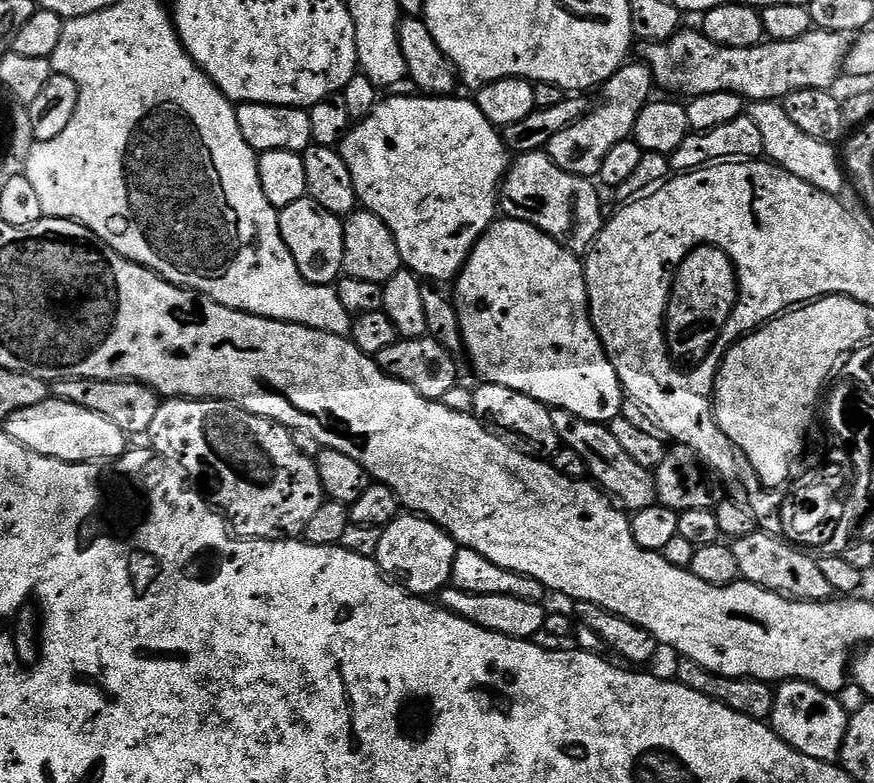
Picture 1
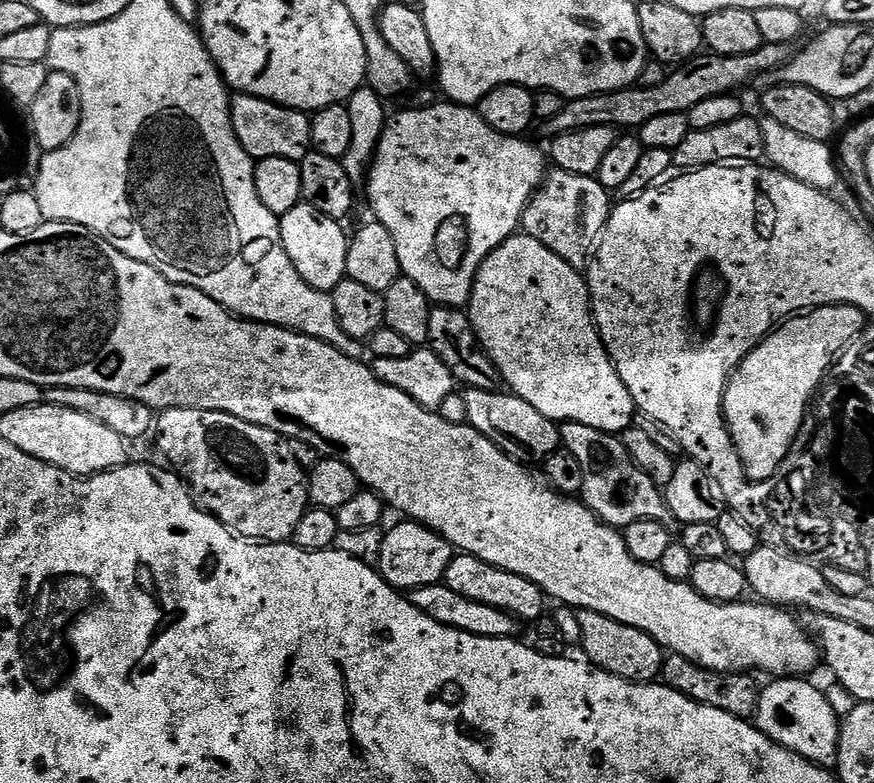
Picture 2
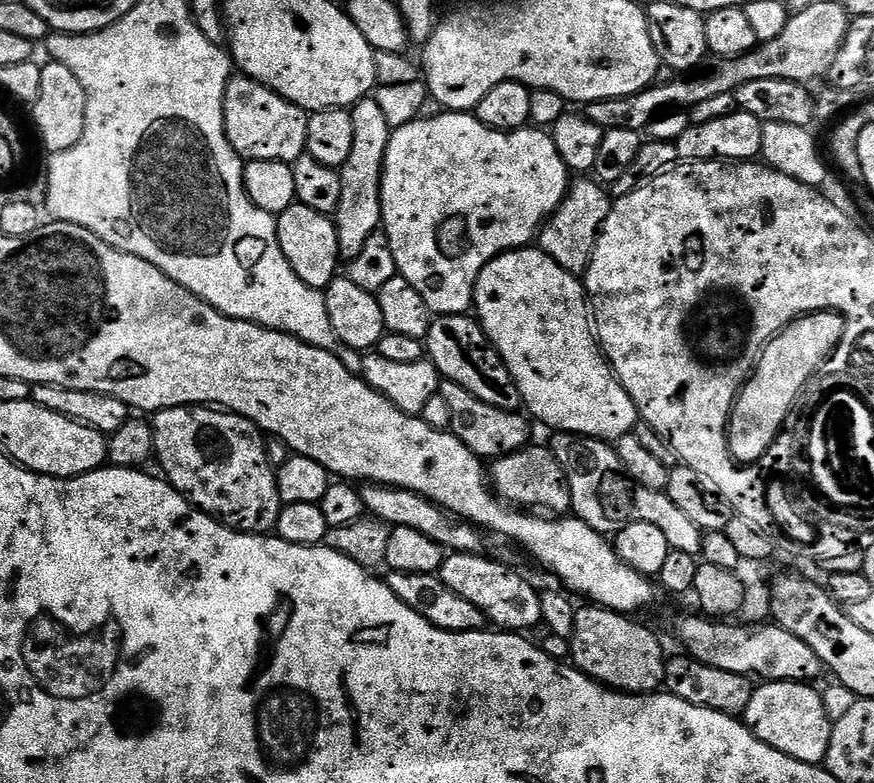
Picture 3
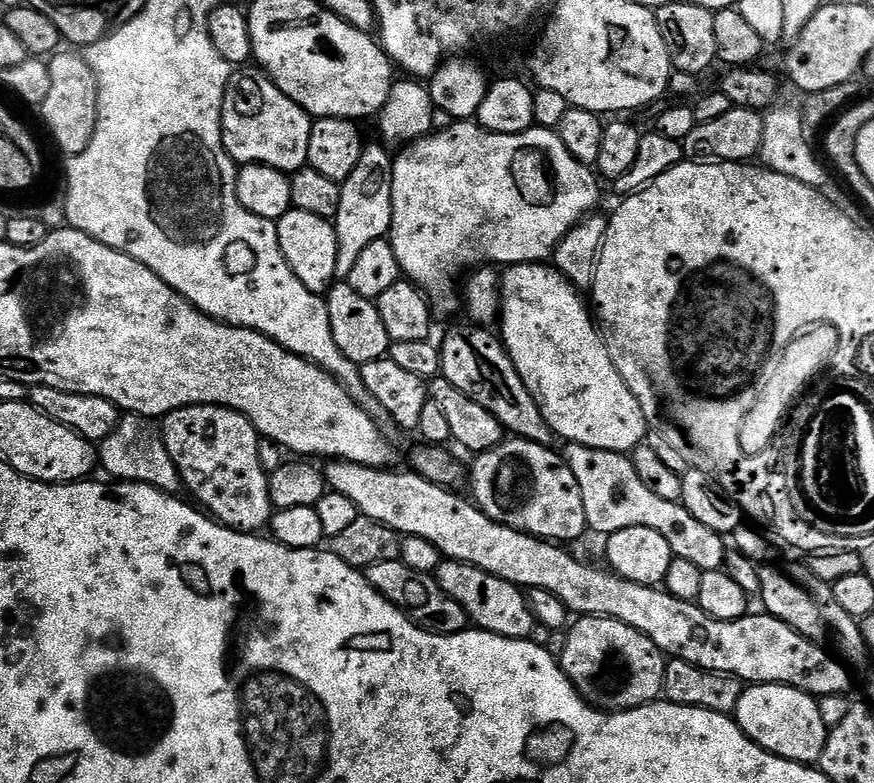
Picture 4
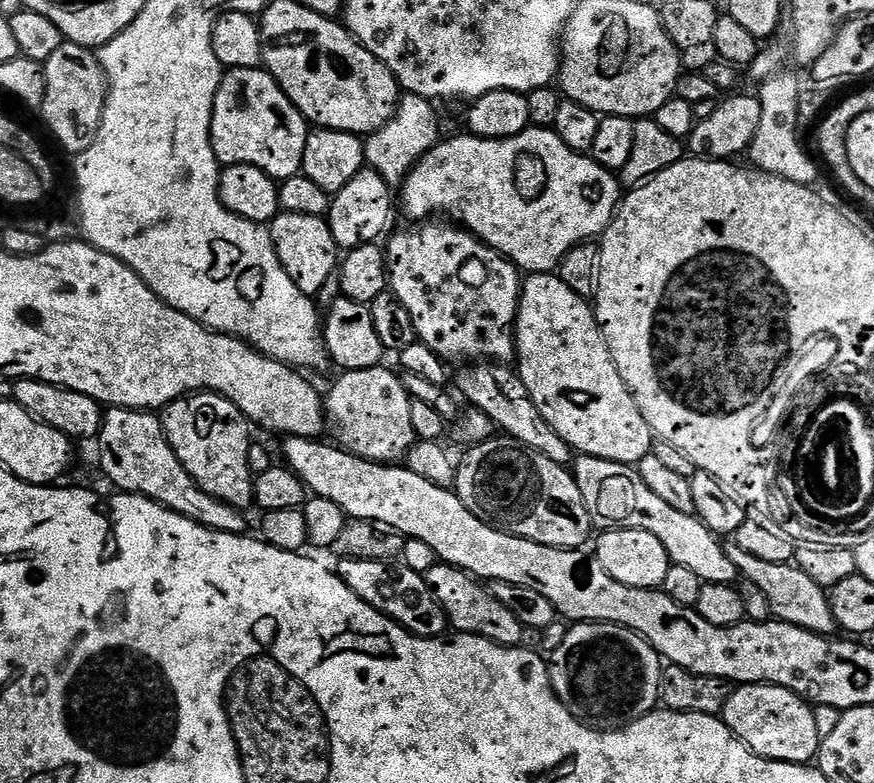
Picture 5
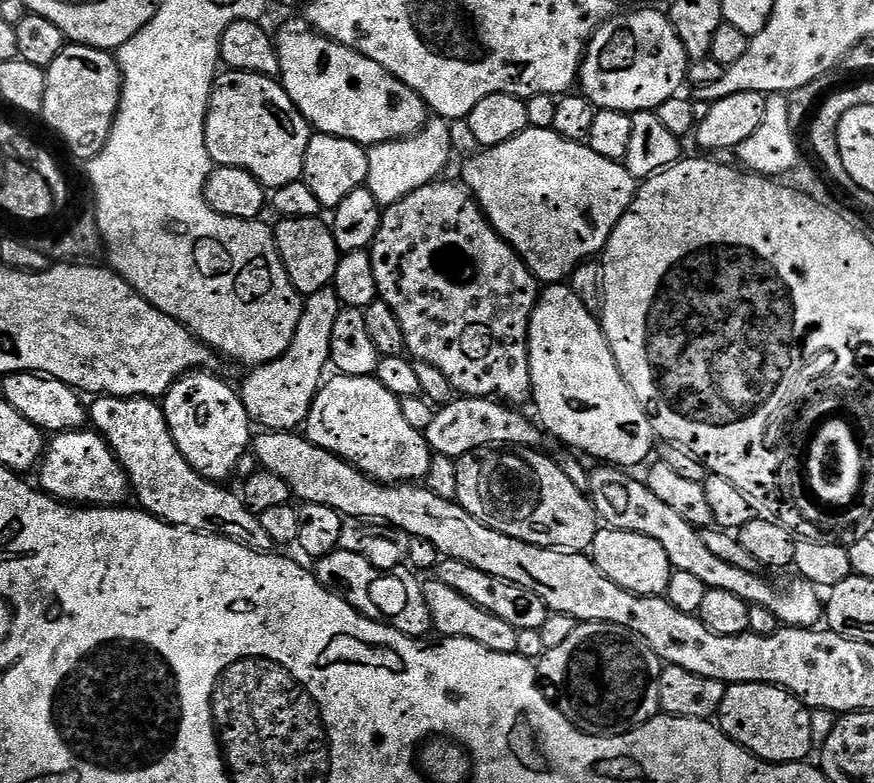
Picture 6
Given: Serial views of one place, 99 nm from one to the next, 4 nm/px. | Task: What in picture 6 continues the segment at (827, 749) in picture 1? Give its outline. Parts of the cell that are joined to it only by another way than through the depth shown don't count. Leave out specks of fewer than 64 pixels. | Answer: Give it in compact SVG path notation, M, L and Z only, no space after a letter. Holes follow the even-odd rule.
M729 684L718 713L718 727L735 744L769 764L799 764L814 748L810 734L812 712L797 696L772 684Z

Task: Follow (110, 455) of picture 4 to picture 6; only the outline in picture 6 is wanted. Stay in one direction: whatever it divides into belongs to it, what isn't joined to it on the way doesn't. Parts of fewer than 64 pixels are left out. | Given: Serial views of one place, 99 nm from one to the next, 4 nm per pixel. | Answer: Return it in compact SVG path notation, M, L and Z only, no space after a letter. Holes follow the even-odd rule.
M102 396L90 404L90 424L116 455L116 461L128 476L131 495L143 511L179 528L225 536L228 540L256 552L272 552L271 538L262 530L259 516L248 509L243 499L223 483L206 479L186 458L170 434L164 409L147 396Z

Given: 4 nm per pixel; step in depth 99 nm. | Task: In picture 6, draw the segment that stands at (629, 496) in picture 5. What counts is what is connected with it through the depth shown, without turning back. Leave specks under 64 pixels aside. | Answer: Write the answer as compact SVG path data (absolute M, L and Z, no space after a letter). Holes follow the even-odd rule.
M600 466L597 468L600 469L597 472L595 469L590 475L590 490L588 494L590 495L592 506L596 510L597 517L607 527L617 528L623 532L642 534L646 538L654 538L654 542L658 542L658 546L662 546L662 550L666 550L666 558L670 558L675 571L695 574L707 588L727 590L730 594L736 595L737 598L742 598L750 606L754 604L766 606L779 618L781 625L790 628L816 628L821 623L822 596L816 585L809 584L803 578L796 578L793 584L786 585L784 589L775 588L770 581L763 580L763 575L760 572L738 570L738 566L730 566L730 562L722 562L722 558L718 558L716 555L710 554L710 550L706 550L706 545L702 542L699 531L694 526L690 526L690 522L683 520L675 510L670 510L670 506L666 506L666 502L661 502L659 498L654 498L654 494L649 490L647 483L643 479L635 480L632 474L616 466Z

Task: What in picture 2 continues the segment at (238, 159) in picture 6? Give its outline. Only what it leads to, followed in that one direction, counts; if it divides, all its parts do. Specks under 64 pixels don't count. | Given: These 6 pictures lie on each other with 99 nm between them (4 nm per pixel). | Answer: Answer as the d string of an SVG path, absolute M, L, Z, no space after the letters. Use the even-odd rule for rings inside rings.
M243 94L233 95L230 103L232 105L232 129L238 142L253 161L266 158L286 158L299 162L310 151L312 121L309 113L300 112L297 108L287 108L257 96Z

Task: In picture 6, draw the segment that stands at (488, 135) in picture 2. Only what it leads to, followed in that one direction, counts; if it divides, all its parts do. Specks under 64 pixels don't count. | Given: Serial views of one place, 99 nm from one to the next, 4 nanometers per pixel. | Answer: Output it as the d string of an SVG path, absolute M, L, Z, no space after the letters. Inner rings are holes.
M528 127L522 134L510 138L510 142L502 142L493 148L481 150L467 157L463 163L464 177L462 177L462 183L464 187L476 199L480 209L484 212L484 216L491 222L492 229L520 255L524 260L524 265L536 275L537 281L544 286L565 283L579 264L589 263L593 258L599 257L603 253L614 226L618 226L618 222L627 214L628 207L632 205L638 187L638 181L629 174L628 169L624 167L621 161L602 158L602 154L598 154L593 148L589 148L587 143L579 144L573 140L562 138L551 128Z

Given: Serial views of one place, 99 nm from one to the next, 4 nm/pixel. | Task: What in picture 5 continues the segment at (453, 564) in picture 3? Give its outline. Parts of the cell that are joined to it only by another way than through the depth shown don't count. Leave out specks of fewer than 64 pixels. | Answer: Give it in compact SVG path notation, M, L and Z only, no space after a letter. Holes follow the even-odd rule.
M437 562L429 572L423 573L423 578L426 586L430 586L436 601L442 606L449 625L456 628L457 633L481 636L493 640L503 648L515 648L523 641L520 639L526 635L524 624L518 622L512 611L506 610L506 606L502 606L502 602L498 602L498 598L477 577L469 576L453 564Z

